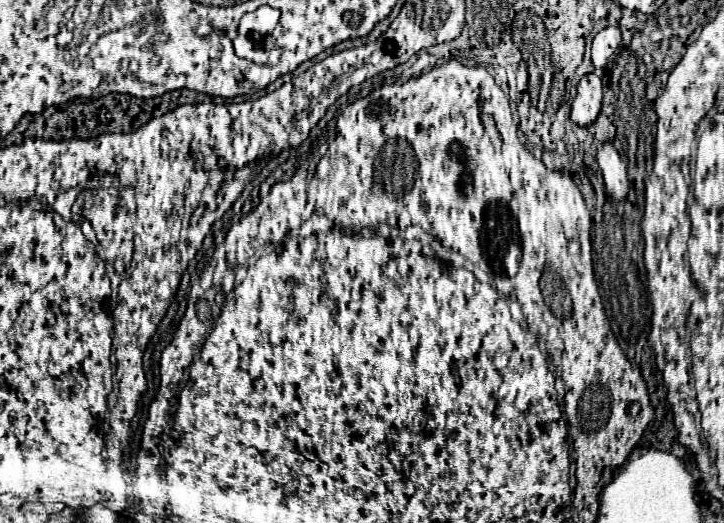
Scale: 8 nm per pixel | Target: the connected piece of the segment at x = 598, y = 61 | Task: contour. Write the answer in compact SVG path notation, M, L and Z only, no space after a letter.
M605 27L603 31L599 31L593 39L593 47L591 47L591 57L593 57L593 65L597 69L605 67L605 63L609 61L609 57L617 51L617 47L621 45L621 31L619 27Z

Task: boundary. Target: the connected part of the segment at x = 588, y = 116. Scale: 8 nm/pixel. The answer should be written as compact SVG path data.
M595 73L585 75L577 87L577 97L571 107L571 119L579 127L587 127L595 123L597 115L601 113L601 99L603 99L601 79Z

